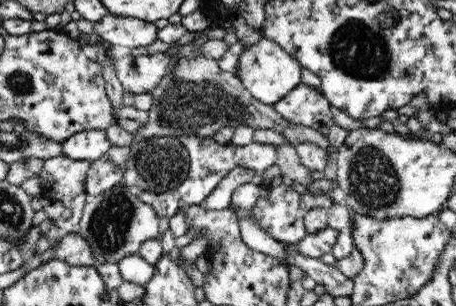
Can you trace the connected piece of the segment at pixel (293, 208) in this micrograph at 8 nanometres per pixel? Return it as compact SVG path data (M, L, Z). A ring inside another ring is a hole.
M266 185L261 187L252 214L258 225L275 240L297 244L308 233L304 225L307 210L300 194L291 187Z

